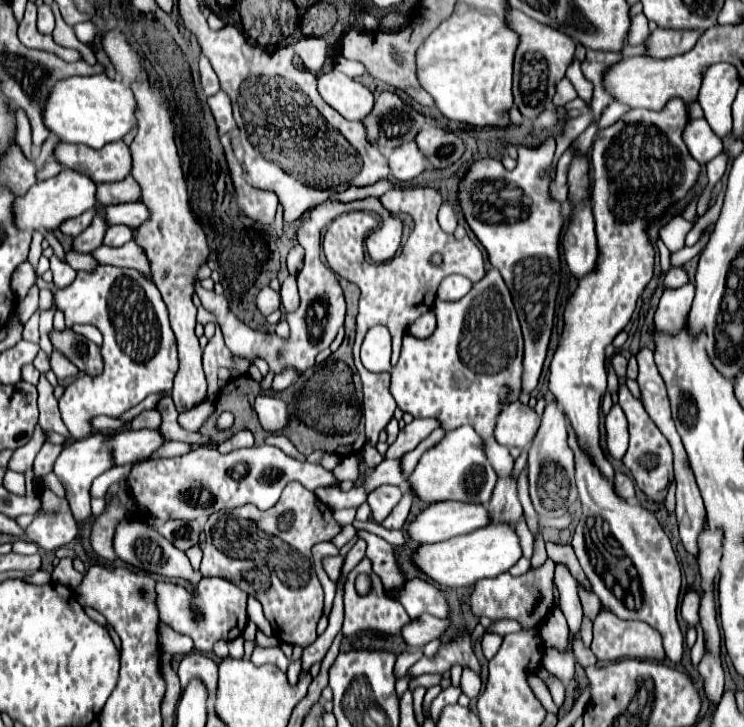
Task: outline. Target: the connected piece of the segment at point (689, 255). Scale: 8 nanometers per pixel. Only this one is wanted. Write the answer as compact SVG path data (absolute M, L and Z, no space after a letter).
M706 232L701 235L698 242L692 247L683 247L676 253L670 255L670 262L672 265L683 265L687 261L691 260L694 256L699 254L706 246L710 238L710 233Z

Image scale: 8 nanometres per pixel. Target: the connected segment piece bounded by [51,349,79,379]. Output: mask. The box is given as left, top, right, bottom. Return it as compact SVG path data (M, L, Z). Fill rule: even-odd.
M53 349L53 353L51 353L51 369L53 369L53 373L55 373L59 379L65 379L65 377L69 377L69 375L79 373L77 367L75 367L67 357L63 357L61 351L55 351L55 349Z

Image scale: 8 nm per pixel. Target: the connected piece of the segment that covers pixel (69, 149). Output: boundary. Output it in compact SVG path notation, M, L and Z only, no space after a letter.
M123 141L107 143L107 147L99 151L91 151L91 147L83 145L57 143L53 159L67 169L87 175L95 183L121 181L131 173L131 153Z

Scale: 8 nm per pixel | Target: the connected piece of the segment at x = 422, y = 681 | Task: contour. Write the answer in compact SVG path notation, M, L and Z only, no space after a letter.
M424 674L411 680L409 690L413 692L417 687L424 687L428 689L431 686L438 685L440 680L441 675L439 674Z

